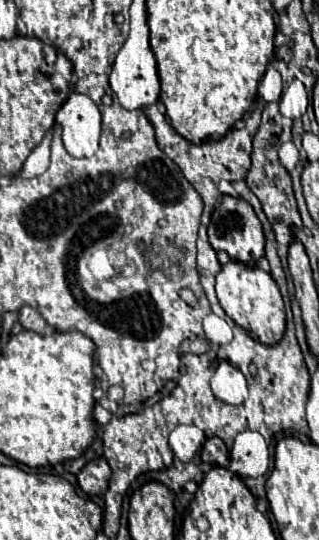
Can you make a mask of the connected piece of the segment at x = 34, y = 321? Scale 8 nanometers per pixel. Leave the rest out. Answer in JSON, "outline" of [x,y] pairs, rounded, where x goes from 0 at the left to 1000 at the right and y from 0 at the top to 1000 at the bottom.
{"outline":[[[72,569],[72,572],[60,576],[60,598],[66,598],[78,609],[91,609],[91,613],[110,613],[110,617],[122,617],[122,620],[141,620],[147,594],[141,594],[141,591],[122,583],[122,576],[103,572],[103,569]]]}

